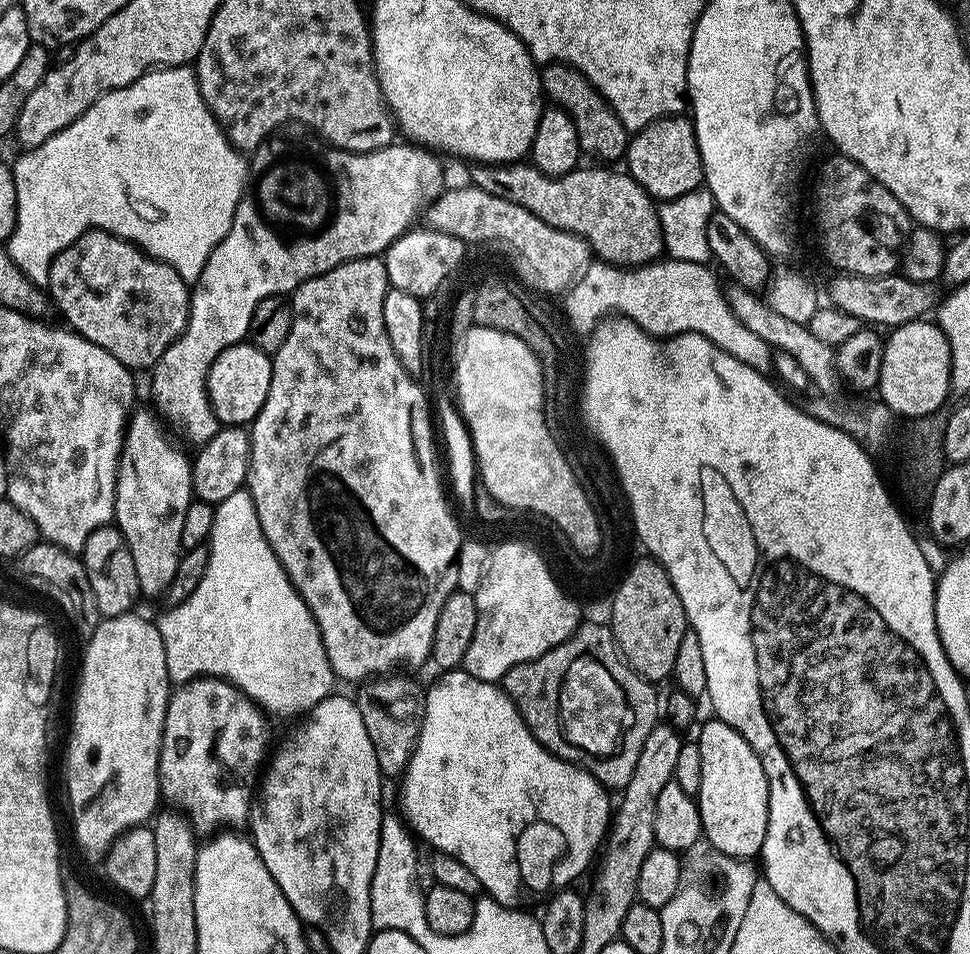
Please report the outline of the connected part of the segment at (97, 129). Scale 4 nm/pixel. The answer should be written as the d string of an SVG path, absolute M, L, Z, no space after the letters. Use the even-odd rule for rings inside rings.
M188 66L153 68L143 76L139 76L130 86L105 92L94 101L90 110L83 112L73 124L66 126L58 134L46 138L46 142L42 142L36 148L30 148L21 153L16 164L11 165L16 187L16 225L8 235L6 247L14 266L18 266L18 270L22 270L22 274L26 274L30 282L41 286L48 283L48 271L52 265L52 259L62 250L66 250L66 246L70 246L70 242L78 239L83 232L94 228L101 228L103 232L113 232L123 240L129 240L140 251L147 252L153 260L161 260L163 264L170 265L183 278L184 283L191 286L202 274L202 266L206 266L214 246L218 246L218 242L226 238L230 230L230 222L234 222L234 210L238 210L238 202L246 196L244 183L248 180L248 164L244 161L245 153L228 141L228 136L216 121L216 115L206 106L202 98L195 71Z

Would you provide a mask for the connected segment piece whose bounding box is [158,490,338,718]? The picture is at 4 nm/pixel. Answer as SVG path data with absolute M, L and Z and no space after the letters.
M241 490L230 494L226 502L215 505L214 526L208 536L207 547L209 550L209 562L206 564L205 574L198 583L197 589L180 604L172 604L161 620L158 620L160 637L166 650L166 670L169 681L173 685L188 684L191 680L198 680L201 676L212 676L215 680L225 680L228 684L233 684L239 692L246 694L255 702L258 707L263 708L269 717L275 716L296 716L307 713L309 708L322 702L322 698L333 695L332 683L337 683L337 676L332 673L330 658L326 658L326 646L322 642L322 634L316 625L316 619L312 616L312 611L306 606L306 602L300 597L298 590L292 582L282 562L278 560L270 542L266 540L266 534L262 532L262 526L258 522L258 514L254 510L254 498L246 490Z

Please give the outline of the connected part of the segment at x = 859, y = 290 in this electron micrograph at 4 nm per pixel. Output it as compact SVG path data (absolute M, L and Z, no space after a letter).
M836 274L832 285L828 288L831 307L846 310L846 314L854 314L868 326L895 326L911 320L918 320L929 315L928 311L938 304L935 287L932 284L919 284L902 274L890 276L854 276Z

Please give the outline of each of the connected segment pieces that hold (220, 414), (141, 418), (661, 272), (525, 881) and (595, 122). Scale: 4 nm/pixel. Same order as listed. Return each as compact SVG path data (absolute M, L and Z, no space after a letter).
M241 342L222 350L208 371L208 397L221 425L251 425L266 402L266 394L270 394L271 377L272 356L251 342Z
M137 407L128 417L128 426L124 429L124 445L120 451L120 465L116 475L116 514L115 527L120 529L134 558L134 574L138 574L138 586L147 596L163 597L174 582L178 570L182 549L182 518L192 505L192 460L170 437L164 433L166 424L151 407Z
M661 258L639 266L607 264L605 260L593 259L571 288L563 293L568 324L576 332L591 334L601 320L615 313L632 320L643 332L657 338L693 332L705 336L714 342L714 346L738 358L738 362L746 362L746 366L767 373L774 349L738 320L728 305L725 289L720 289L715 274L709 268L707 263L695 264L671 258Z
M444 670L440 677L427 689L424 697L424 721L420 727L420 736L416 740L416 749L408 759L408 769L405 770L400 784L400 808L403 819L409 829L421 841L429 844L429 849L444 852L448 856L458 858L466 870L478 878L481 889L492 899L503 904L505 908L520 908L528 906L532 896L528 892L537 892L547 897L549 894L563 890L577 879L576 877L576 816L572 816L572 800L580 796L580 780L588 780L591 776L588 769L568 763L567 759L556 756L536 741L534 734L526 726L520 711L514 702L504 693L499 683L491 680L479 680L463 670Z
M550 63L540 68L540 86L545 97L548 96L553 105L566 114L574 122L574 130L578 130L578 142L580 151L585 157L593 156L596 162L612 162L625 155L628 150L630 133L624 123L618 118L618 114L602 98L598 89L587 80L582 73L569 64Z

